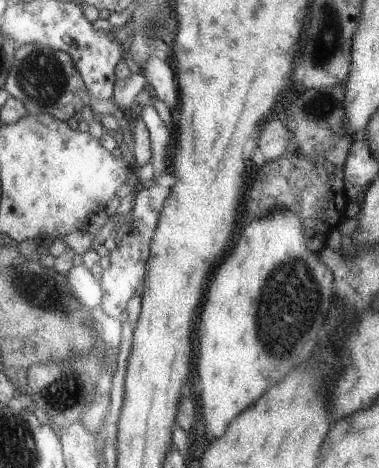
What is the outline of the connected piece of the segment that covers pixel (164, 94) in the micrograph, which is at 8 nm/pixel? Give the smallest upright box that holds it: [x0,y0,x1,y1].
[143,54,176,107]

